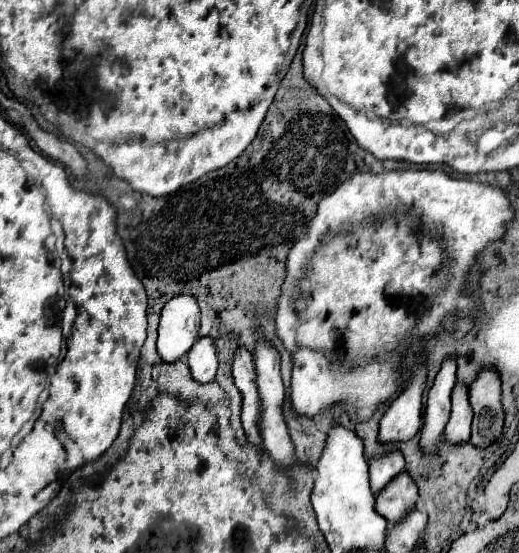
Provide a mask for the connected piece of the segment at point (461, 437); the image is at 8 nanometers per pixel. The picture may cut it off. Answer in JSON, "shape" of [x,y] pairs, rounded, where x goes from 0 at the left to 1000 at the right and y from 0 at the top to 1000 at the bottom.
{"shape":[[[875,698],[871,705],[871,749],[855,778],[855,792],[863,803],[882,807],[906,796],[906,767],[909,767],[909,738],[902,727],[902,705],[894,698]]]}

